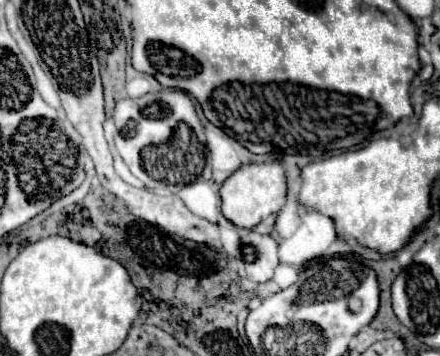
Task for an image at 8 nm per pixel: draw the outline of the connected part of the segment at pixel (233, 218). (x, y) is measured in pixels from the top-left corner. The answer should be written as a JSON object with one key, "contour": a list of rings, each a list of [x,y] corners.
{"contour":[[[251,163],[237,169],[231,177],[221,183],[223,217],[241,229],[251,229],[273,213],[279,213],[285,205],[287,185],[285,173],[279,163]]]}

